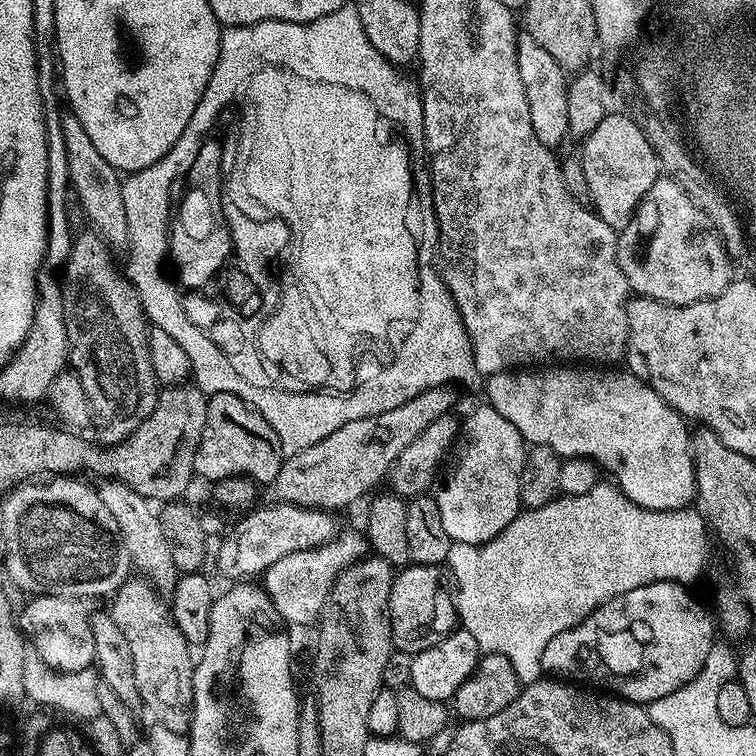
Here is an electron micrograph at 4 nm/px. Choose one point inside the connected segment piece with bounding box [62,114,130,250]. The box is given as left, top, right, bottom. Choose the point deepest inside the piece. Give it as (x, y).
(97, 186)

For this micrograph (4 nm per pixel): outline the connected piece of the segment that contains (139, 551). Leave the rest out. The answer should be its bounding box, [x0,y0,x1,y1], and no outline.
[99,478,178,594]

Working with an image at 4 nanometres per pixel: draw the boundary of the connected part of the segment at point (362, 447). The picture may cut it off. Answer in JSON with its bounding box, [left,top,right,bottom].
[265,385,457,511]

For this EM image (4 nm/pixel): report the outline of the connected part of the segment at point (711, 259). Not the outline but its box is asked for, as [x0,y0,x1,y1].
[616,178,734,306]

